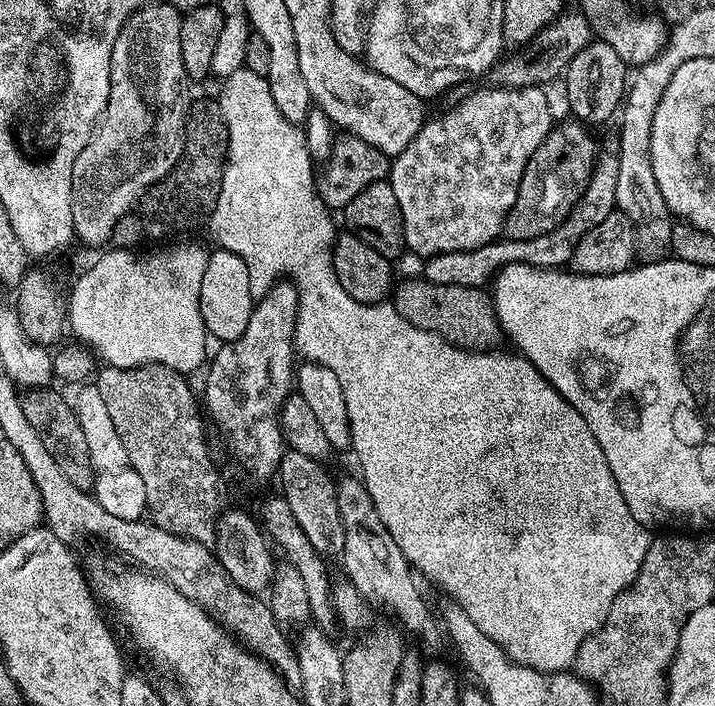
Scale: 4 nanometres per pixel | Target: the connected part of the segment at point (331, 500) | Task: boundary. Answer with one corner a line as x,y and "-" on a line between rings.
288,450
280,463
278,481
280,480
281,488
279,491
284,500
290,502
290,510
294,510
294,518
298,518
310,542
321,556
331,558
336,555
339,557
343,553
346,534
342,526
342,514
338,510
337,481
332,480
331,474
324,467
319,460

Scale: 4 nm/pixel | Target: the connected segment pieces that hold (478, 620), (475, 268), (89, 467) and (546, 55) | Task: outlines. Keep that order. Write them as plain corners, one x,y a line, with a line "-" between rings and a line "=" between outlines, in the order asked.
242,67
242,68
240,68
240,69
238,69
238,70
235,70
235,71
234,71
234,73
232,73
232,74
230,74
230,75
229,75
229,76
228,76
228,77
226,77
226,78
224,78
224,79
223,79
223,80
222,80
222,86
224,86
224,89
222,89
222,90
221,90
221,92
220,92
220,95
218,95
218,101
219,101
219,104
220,104
220,108
221,108
221,110
222,110
222,114
223,114
223,115
224,115
224,124
225,124
225,125
226,125
226,126
227,126
227,128
228,128
228,165
227,165
227,166
226,166
226,170
225,170
225,171
224,171
224,177
223,177
223,178
222,178
222,190
221,190
221,191
220,191
220,193
219,193
219,194
218,194
218,202
217,202
217,203
216,203
216,208
215,208
215,210
214,210
214,211
213,211
213,212
212,212
212,214
211,214
211,217
210,217
210,225
211,225
211,224
212,224
212,236
213,236
213,238
214,238
214,239
216,239
216,240
217,240
217,241
216,241
216,242
215,242
215,243
216,243
216,244
217,244
217,245
219,245
219,247
221,247
221,248
225,248
225,249
226,249
226,250
230,250
230,251
231,251
231,252
233,252
233,253
234,253
234,254
238,254
238,255
239,255
239,256
240,256
240,257
241,257
241,258
242,258
242,262
246,262
246,270
247,270
247,271
248,271
248,273
249,273
249,274
250,274
250,294
251,294
251,295
252,295
252,297
253,297
253,298
259,298
259,297
262,297
262,296
265,296
265,294
266,294
266,293
267,293
267,292
268,292
268,291
270,291
270,290
271,290
271,289
272,289
272,285
273,285
273,284
275,284
275,283
277,283
277,280
278,280
278,276
276,276
276,272
284,272
284,271
288,271
288,276
287,276
287,279
288,279
288,280
289,280
289,281
291,281
291,283
293,283
293,284
295,284
295,285
296,285
296,289
297,289
297,290
298,290
298,314
297,314
297,315
296,315
296,338
295,338
295,341
294,341
294,348
295,348
295,351
296,351
296,352
297,352
297,353
299,353
299,355
300,355
300,352
301,352
301,354
302,354
302,355
304,355
304,357
303,357
303,359
304,359
304,360
305,360
305,361
308,361
308,362
315,362
315,363
317,363
317,364
321,364
321,365
322,365
322,366
326,366
326,370
334,370
334,375
336,375
336,376
337,376
337,377
338,377
338,382
342,382
342,394
343,394
343,395
344,395
344,397
345,397
345,398
346,398
346,410
347,410
347,411
348,411
348,421
349,421
349,422
350,422
350,434
351,434
351,435
352,435
352,442
351,442
351,445
350,445
350,448
351,448
351,451
353,451
353,450
354,450
354,451
356,451
356,460
357,460
357,462
358,462
358,463
360,463
360,472
358,472
358,476
359,476
359,479
361,479
361,480
363,480
363,482
364,482
364,488
365,488
365,489
366,489
366,491
368,491
368,493
369,493
369,494
370,494
370,498
371,498
371,499
372,499
372,501
373,501
373,502
374,502
374,510
378,510
378,518
382,518
382,522
383,522
383,523
384,523
384,525
385,525
385,526
386,526
386,530
390,530
390,538
394,538
394,542
395,542
395,543
396,543
396,544
397,544
397,545
398,545
398,546
399,546
399,548
400,548
400,549
401,549
401,550
402,550
402,554
403,554
403,555
404,555
404,556
405,556
405,557
406,557
406,558
407,558
407,559
408,559
408,563
409,563
409,564
411,564
411,565
412,565
412,567
413,567
413,569
415,569
415,571
416,571
416,572
417,572
417,573
419,573
419,575
420,575
420,572
421,572
421,574
422,574
422,575
424,575
424,576
425,576
425,578
426,578
426,579
428,579
428,580
433,580
433,582
434,582
434,583
436,583
436,584
437,584
437,586
438,586
438,587
440,587
440,588
445,588
445,590
446,590
446,591
448,591
448,592
449,592
449,594
450,594
450,595
452,595
452,596
449,596
449,597
451,597
451,599
452,599
452,600
453,600
453,601
454,601
454,603
456,603
456,605
458,605
458,606
459,606
459,607
460,607
460,608
461,608
461,609
462,609
462,610
466,610
466,614
470,614
470,618
471,618
471,619
472,619
472,620
473,620
473,621
474,621
474,626
478,626
478,630
482,630
482,634
486,634
486,638
490,638
490,639
491,639
491,640
493,640
493,641
494,641
494,642
498,642
498,646
502,646
502,650
503,650
503,651
504,651
504,653
505,653
505,654
507,654
507,655
508,655
508,657
510,657
510,658
511,658
511,660
513,660
513,661
514,661
514,662
518,662
518,663
519,663
519,664
521,664
521,665
522,665
522,666
526,666
526,667
527,667
527,668
533,668
533,669
534,669
534,670
538,670
538,671
539,671
539,672
562,672
562,671
565,671
565,670
568,670
568,669
571,669
571,668
572,668
572,667
573,667
573,664
574,664
574,661
575,661
575,658
576,658
576,655
577,655
577,654
578,654
578,650
579,650
579,649
580,649
580,647
581,647
581,646
582,646
582,642
583,642
583,641
584,641
584,640
585,640
585,639
586,639
586,638
587,638
587,636
589,636
589,635
590,635
590,634
594,634
594,633
595,633
595,632
596,632
596,631
597,631
597,630
598,630
598,629
600,629
600,627
601,627
601,626
602,626
602,622
606,622
606,614
610,614
610,606
614,606
614,602
615,602
615,601
616,601
616,597
618,597
618,596
621,596
621,595
622,595
622,594
623,594
623,593
624,593
624,591
625,591
625,590
626,590
626,589
627,589
627,588
628,588
628,587
630,587
630,586
631,586
631,585
632,585
632,583
633,583
633,582
634,582
634,578
635,578
635,577
636,577
636,575
637,575
637,574
638,574
638,570
639,570
639,569
640,569
640,567
641,567
641,566
642,566
642,562
643,562
643,561
644,561
644,559
645,559
645,558
646,558
646,550
647,550
647,549
648,549
648,545
649,545
649,543
650,543
650,535
649,535
649,536
648,536
648,532
649,532
649,529
648,529
648,528
647,528
647,527
644,527
644,526
641,526
641,524
639,524
639,523
638,523
638,522
637,522
637,521
636,521
636,520
634,520
634,519
632,519
632,515
631,515
631,514
630,514
630,506
626,506
626,505
625,505
625,504
624,504
624,499
623,499
623,498
622,498
622,490
618,490
618,482
614,482
614,474
610,474
610,466
609,466
609,465
608,465
608,463
607,463
607,462
606,462
606,454
602,454
602,446
598,446
598,442
597,442
597,441
596,441
596,439
595,439
595,438
594,438
594,434
590,434
590,426
586,426
586,418
582,418
582,414
578,414
578,410
574,410
574,406
570,406
570,402
566,402
566,401
565,401
565,400
564,400
564,399
562,399
562,398
561,398
561,397
560,397
560,395
559,395
559,394
558,394
558,390
554,390
554,386
550,386
550,382
549,382
549,381
548,381
548,379
547,379
547,378
546,378
546,377
544,377
544,376
543,376
543,374
541,374
541,373
540,373
540,371
538,371
538,369
536,369
536,368
535,368
535,366
533,366
533,364
531,364
531,362
530,362
530,361
528,361
528,360
527,360
527,359
526,359
526,358
525,358
525,356
521,356
521,355
519,355
519,354
513,354
513,356
511,356
511,354
510,354
510,353
508,353
508,352
504,352
504,351
505,351
505,350
489,350
489,351
487,351
487,352
470,352
470,351
468,351
468,349
467,349
467,348
458,348
458,347
456,347
456,345
455,345
455,344
450,344
450,343
448,343
448,341
446,341
446,340
444,340
444,339
442,339
442,338
441,338
441,336
436,336
436,335
434,335
434,333
432,333
432,332
427,332
427,331
426,331
426,330
418,330
418,329
417,329
417,328
416,328
416,327
415,327
415,326
413,326
413,324
411,324
411,323
410,323
410,322
406,322
406,318
402,318
402,317
401,317
401,316
400,316
400,315
399,315
399,314
397,314
397,313
396,313
396,309
395,309
395,308
393,308
393,307
392,307
392,305
391,305
391,303
388,303
388,302
381,302
381,303
379,303
379,304
363,304
363,303
362,303
362,302
358,302
358,301
357,301
357,300
355,300
355,299
354,299
354,298
350,298
350,294
346,294
346,290
342,290
342,282
338,282
338,278
337,278
337,277
336,277
336,275
335,275
335,274
334,274
334,266
333,266
333,265
332,265
332,246
333,246
333,244
335,244
335,243
336,243
336,237
337,237
337,235
338,235
338,228
335,228
335,226
334,226
334,225
332,225
332,216
333,216
333,213
332,213
332,212
331,212
331,211
329,211
329,209
328,209
328,208
327,208
327,207
326,207
326,205
325,205
325,203
324,203
324,201
323,201
323,200
321,200
321,199
320,199
320,197
319,197
319,195
318,195
318,184
317,184
317,181
316,181
316,180
315,180
315,179
314,179
314,172
313,172
313,176
312,176
312,167
314,167
314,161
313,161
313,159
312,159
312,156
311,156
311,154
310,154
310,153
309,153
309,152
308,152
308,140
307,140
307,138
305,138
305,136
304,136
304,134
303,134
303,131
301,131
301,129
300,129
300,128
299,128
299,127
297,127
297,125
294,125
294,124
292,124
292,123
291,123
291,122
290,122
290,121
289,121
289,120
287,120
287,119
286,119
286,118
282,118
282,110
278,110
278,106
274,106
274,98
273,98
273,97
271,97
271,95
270,95
270,86
269,86
269,85
268,85
268,78
267,78
267,76
259,76
259,75
258,75
258,74
254,74
254,71
253,71
253,70
250,70
250,69
248,69
248,68
245,68
245,67
=
601,151
597,155
596,165
592,167
592,177
582,194
582,198
574,206
572,213
554,230
550,230
533,240
497,238
491,244
474,250
462,250
461,252
427,257
423,261
423,279
438,282
442,286
484,288
495,277
496,273
502,271
508,264
529,264
539,268
563,269
571,261
580,239
590,230
594,230
594,226
598,226
598,222
602,222
602,218
617,211
616,199
614,198
614,186
618,182
618,158
616,155
615,151
=
51,387
29,388
20,396
22,411
26,414
30,426
38,430
38,438
42,438
42,446
50,453
50,458
58,462
58,470
78,486
78,490
86,493
93,491
98,475
95,466
90,462
90,449
86,443
86,437
82,431
82,425
78,423
76,409
68,404
56,392
51,392
=
567,12
547,24
532,39
532,43
523,45
519,50
513,51
516,52
513,56
505,55
493,64
486,73
487,83
498,88
534,88
548,86
551,80
559,81
568,71
568,63
574,58
574,54
578,54
578,50
585,48
594,39
593,25
584,12

